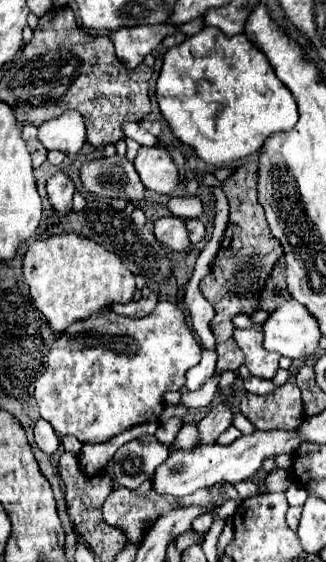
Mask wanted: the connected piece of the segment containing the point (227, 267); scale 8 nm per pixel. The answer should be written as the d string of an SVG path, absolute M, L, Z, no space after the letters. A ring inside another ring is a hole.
M255 152L237 166L233 176L225 182L223 192L229 198L231 216L229 226L223 234L219 254L215 262L211 264L211 272L201 280L199 288L203 296L209 300L209 304L215 308L215 318L211 322L211 330L215 334L215 350L219 354L217 360L217 374L225 370L237 370L243 364L243 352L239 352L239 346L233 340L233 316L243 312L251 314L257 310L259 292L269 278L275 262L283 254L283 246L279 240L275 240L267 228L267 220L263 216L263 208L257 200L257 162L260 152Z

